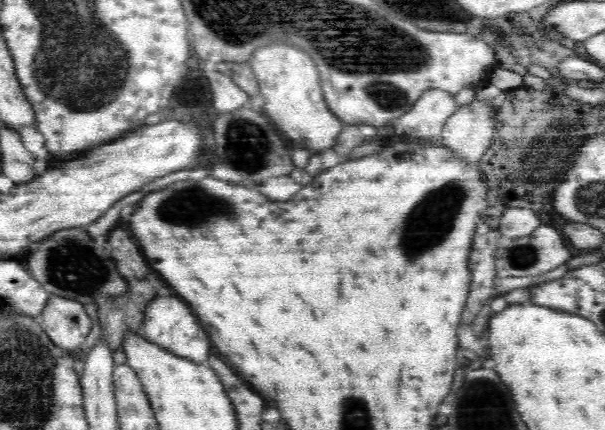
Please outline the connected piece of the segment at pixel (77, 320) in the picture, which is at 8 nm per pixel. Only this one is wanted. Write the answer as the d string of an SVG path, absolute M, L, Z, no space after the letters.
M56 294L49 295L38 323L56 346L69 352L81 346L92 328L83 304Z

